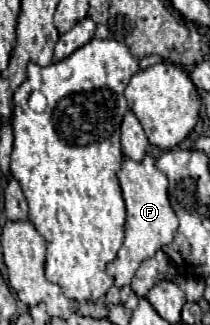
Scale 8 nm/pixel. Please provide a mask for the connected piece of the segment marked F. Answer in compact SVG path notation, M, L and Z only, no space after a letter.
M146 153L140 163L124 157L122 169L118 171L118 183L126 203L126 239L118 251L116 263L112 261L108 265L108 275L114 277L116 287L124 287L132 281L138 265L144 259L150 259L158 249L172 241L178 227L178 217L168 201L168 177L156 169L150 153Z

